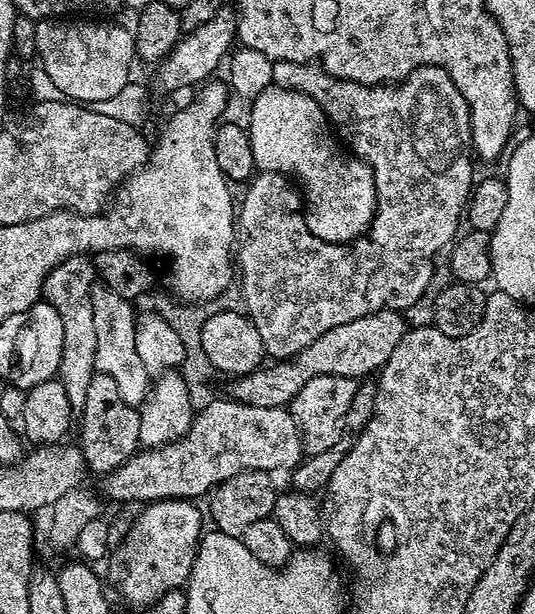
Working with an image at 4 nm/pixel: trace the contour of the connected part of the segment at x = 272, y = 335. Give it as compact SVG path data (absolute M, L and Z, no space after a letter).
M274 62L273 82L279 86L298 90L311 96L319 103L323 112L329 117L334 131L346 143L349 141L348 145L351 147L352 153L356 157L362 158L371 168L371 172L375 176L375 196L377 197L377 215L362 237L353 242L324 242L305 229L302 195L299 193L298 187L286 175L261 172L244 187L244 190L246 189L245 199L242 202L240 199L239 213L235 218L235 226L239 231L239 245L235 250L235 262L239 267L241 294L245 297L243 310L255 324L255 328L259 330L266 355L273 360L284 360L296 358L300 350L307 348L315 340L319 340L319 336L323 336L323 332L331 332L331 328L339 328L339 324L351 324L351 320L359 320L363 316L374 314L380 310L405 312L408 311L408 306L415 305L424 296L425 289L433 282L433 257L441 249L444 251L458 237L457 225L463 222L463 215L469 205L469 196L475 185L475 177L473 178L475 151L471 136L471 112L467 108L467 100L463 100L459 88L455 88L455 80L451 80L449 73L438 66L420 66L418 70L412 70L407 77L396 84L361 86L358 82L345 82L341 78L335 77L334 74L328 74L321 65L312 62Z

